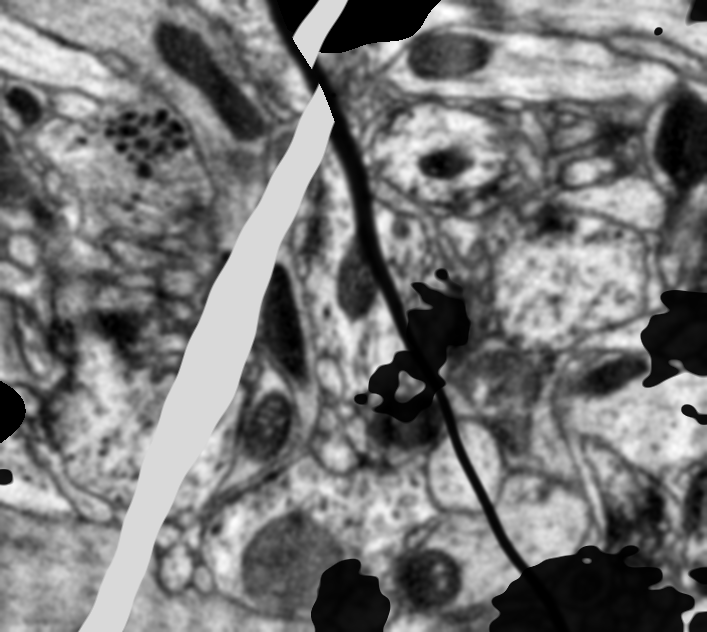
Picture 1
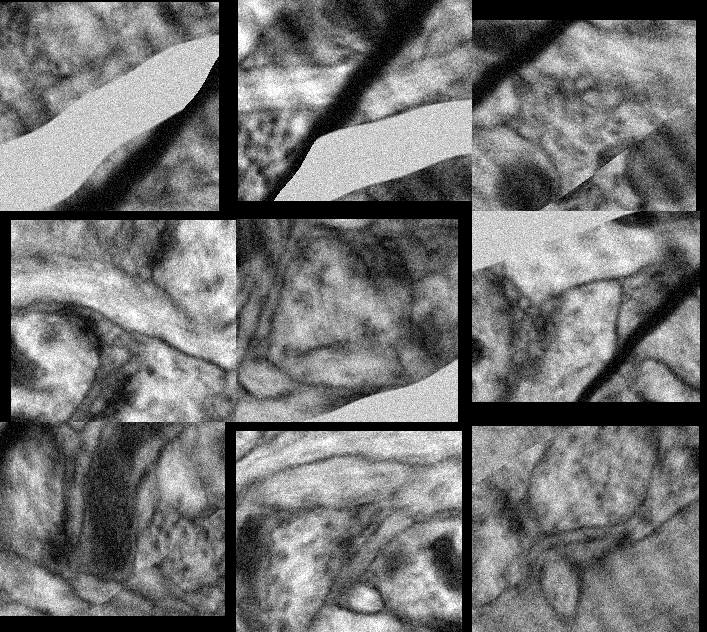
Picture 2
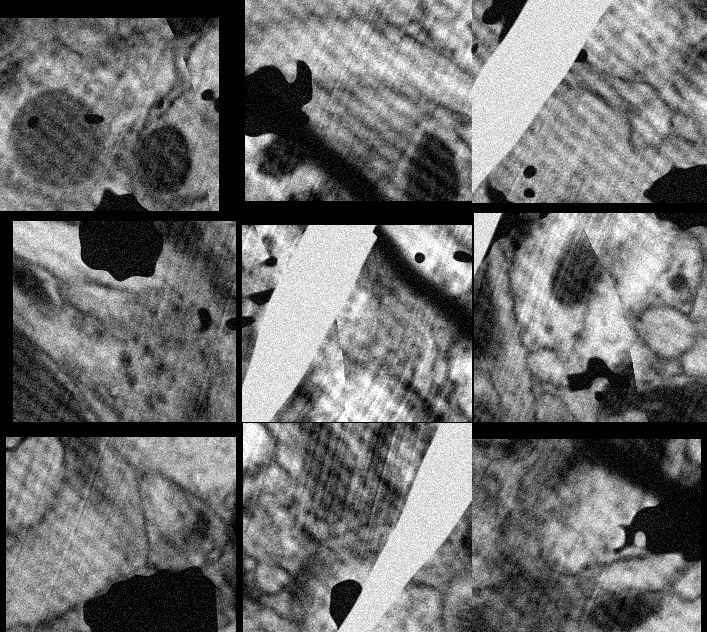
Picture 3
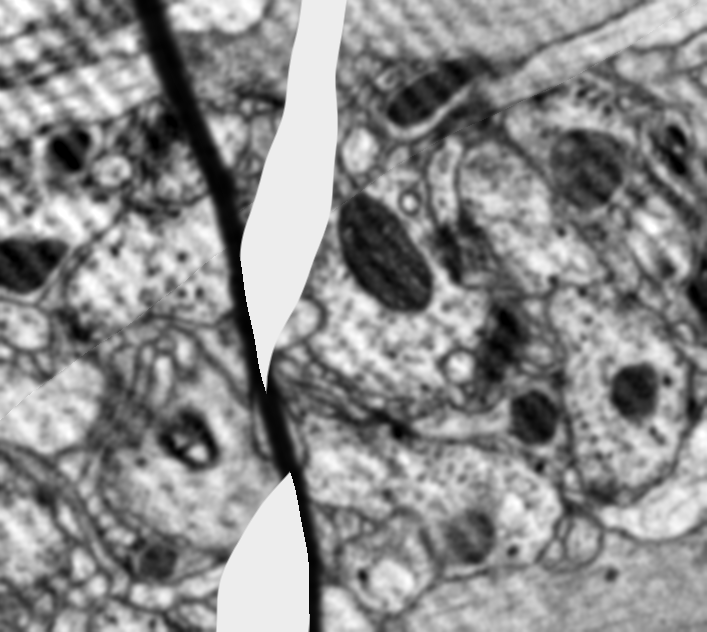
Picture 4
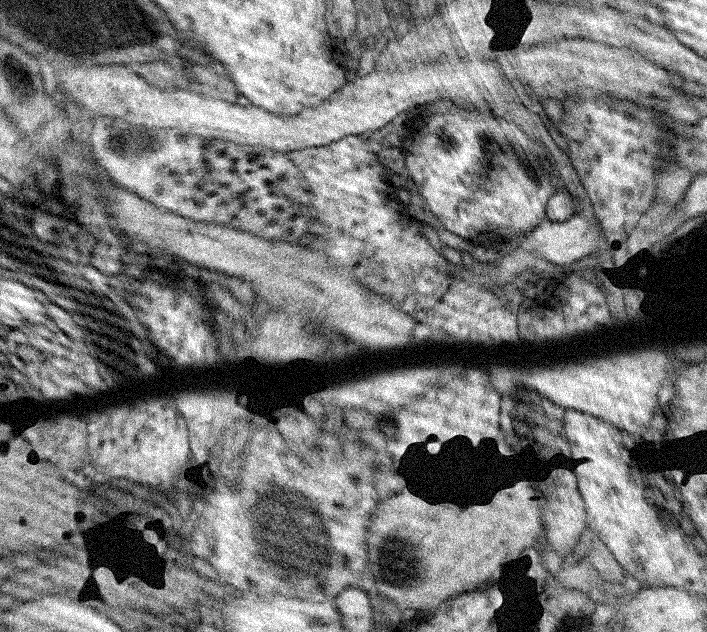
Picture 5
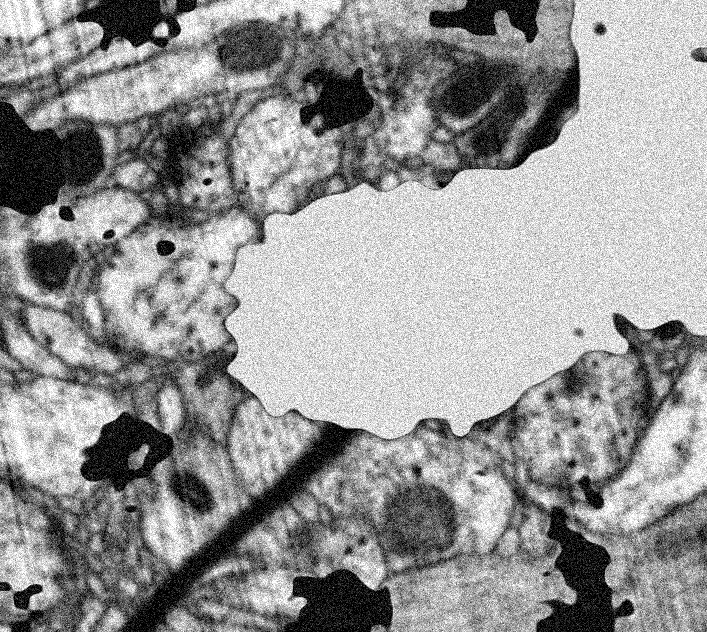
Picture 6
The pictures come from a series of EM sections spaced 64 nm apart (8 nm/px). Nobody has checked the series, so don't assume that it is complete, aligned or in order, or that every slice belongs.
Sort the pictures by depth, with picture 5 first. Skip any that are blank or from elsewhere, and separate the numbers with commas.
5, 2, 3, 1, 6, 4

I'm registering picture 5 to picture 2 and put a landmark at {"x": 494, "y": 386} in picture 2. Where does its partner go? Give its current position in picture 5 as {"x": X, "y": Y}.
{"x": 705, "y": 538}

